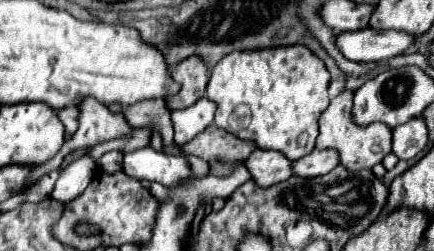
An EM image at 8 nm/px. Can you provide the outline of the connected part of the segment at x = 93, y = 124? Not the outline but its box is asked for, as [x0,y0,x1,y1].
[25,97,133,188]

